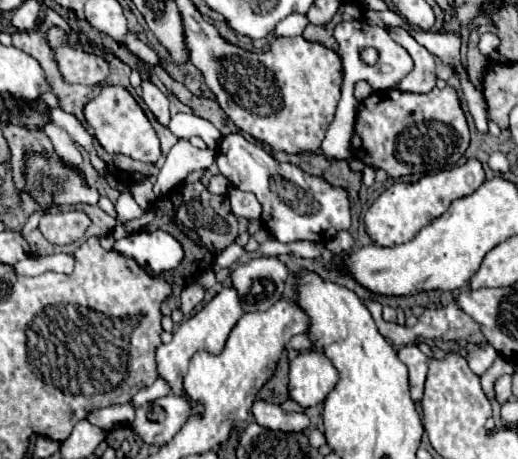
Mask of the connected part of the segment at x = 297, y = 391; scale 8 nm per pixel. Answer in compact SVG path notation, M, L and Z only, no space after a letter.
M301 351L289 363L289 397L301 407L323 403L337 383L337 369L315 351Z

